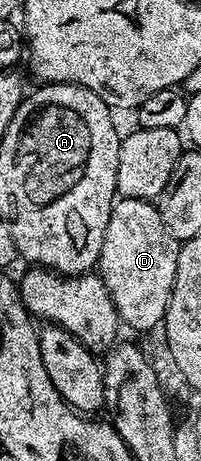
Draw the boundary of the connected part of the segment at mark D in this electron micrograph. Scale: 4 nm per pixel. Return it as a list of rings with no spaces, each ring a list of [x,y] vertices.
[[[120,198],[114,204],[111,220],[105,229],[105,241],[101,245],[97,274],[109,289],[113,305],[117,309],[120,320],[127,323],[135,331],[149,332],[167,315],[167,306],[173,293],[173,285],[177,277],[177,257],[181,243],[165,229],[165,221],[161,221],[159,208],[154,202],[145,199]]]

